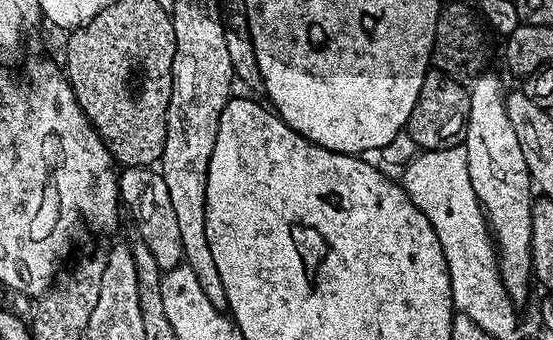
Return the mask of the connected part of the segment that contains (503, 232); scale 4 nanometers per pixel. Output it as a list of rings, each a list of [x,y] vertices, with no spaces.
[[[490,73],[476,75],[469,90],[471,100],[465,136],[469,181],[473,185],[473,193],[477,193],[477,201],[481,205],[483,216],[487,219],[499,261],[501,281],[511,302],[522,305],[527,299],[527,290],[530,289],[533,279],[531,174],[525,165],[525,156],[521,154],[517,133],[513,133],[513,125],[509,122],[509,113],[505,109],[505,86],[503,87],[502,81]]]

